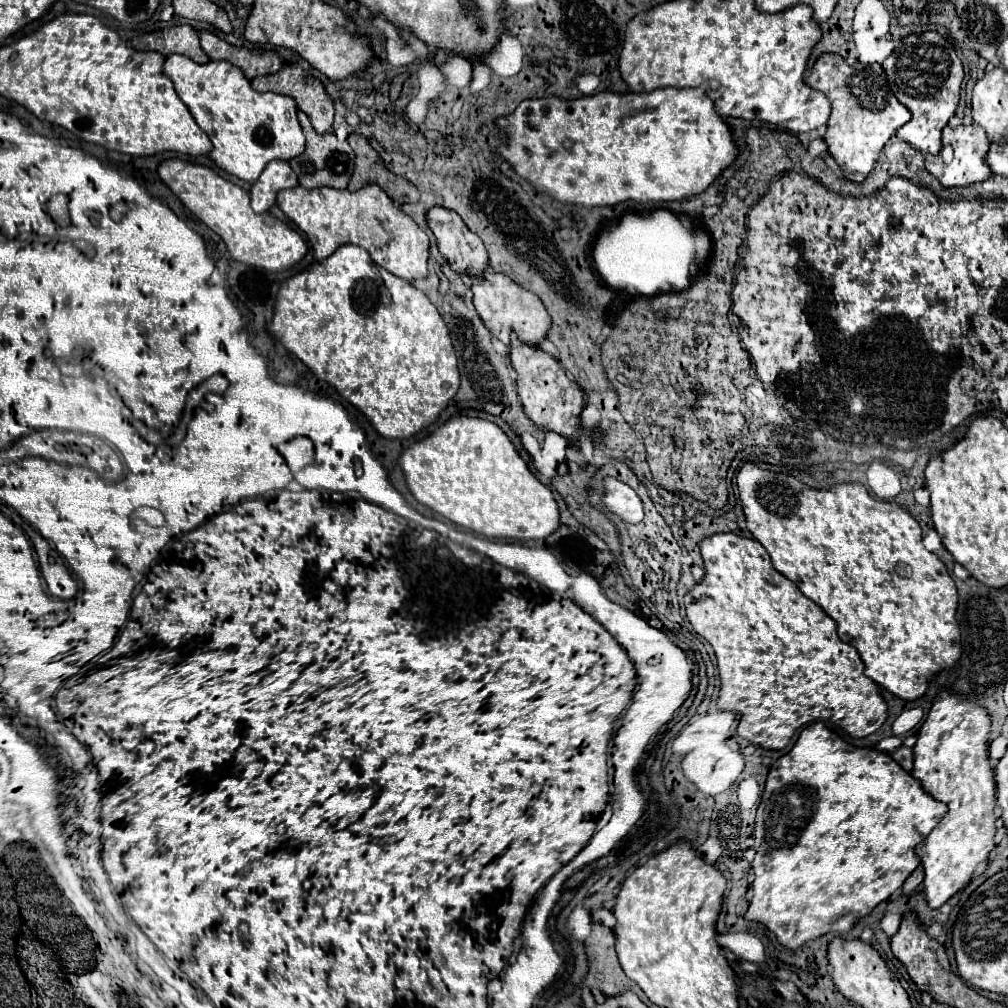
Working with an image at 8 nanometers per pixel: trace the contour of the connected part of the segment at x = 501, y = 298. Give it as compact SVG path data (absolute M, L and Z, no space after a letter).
M487 273L485 279L473 279L471 291L475 295L473 297L475 309L477 309L479 317L483 319L485 327L489 329L491 335L495 335L507 347L509 347L511 333L517 333L517 337L531 347L539 347L539 343L547 337L551 317L545 311L545 307L541 305L539 297L535 293L529 293L527 289L519 287L517 283L513 283L509 277L505 277L501 273Z

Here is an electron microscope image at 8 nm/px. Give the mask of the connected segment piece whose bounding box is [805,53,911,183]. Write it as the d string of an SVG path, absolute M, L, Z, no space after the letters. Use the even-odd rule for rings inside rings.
M823 55L813 65L811 75L805 83L831 101L831 117L827 121L825 141L829 145L829 153L841 167L843 175L851 181L865 181L865 177L873 171L879 151L889 141L889 137L911 119L911 113L905 105L897 101L891 93L885 71L879 63L873 65L847 65L841 55Z

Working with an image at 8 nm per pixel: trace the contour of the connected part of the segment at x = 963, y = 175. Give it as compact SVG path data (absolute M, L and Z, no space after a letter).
M959 125L943 129L943 147L937 155L925 155L925 169L941 181L943 187L963 187L977 181L985 181L991 175L991 169L985 165L985 153L989 149L989 139L985 129L979 125Z

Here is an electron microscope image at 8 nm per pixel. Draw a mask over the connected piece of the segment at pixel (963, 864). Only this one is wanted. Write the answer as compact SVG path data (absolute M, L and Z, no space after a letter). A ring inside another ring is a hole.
M943 691L937 701L933 703L925 723L919 729L917 743L913 747L915 753L915 767L913 777L919 779L923 789L937 801L949 807L949 813L937 823L937 827L927 835L927 839L917 845L915 853L921 859L925 879L923 879L923 893L927 897L929 909L939 909L945 905L959 889L963 889L975 875L979 863L987 861L991 851L995 849L995 777L993 767L987 757L987 741L989 741L989 715L975 703L969 703L961 695L951 695Z

